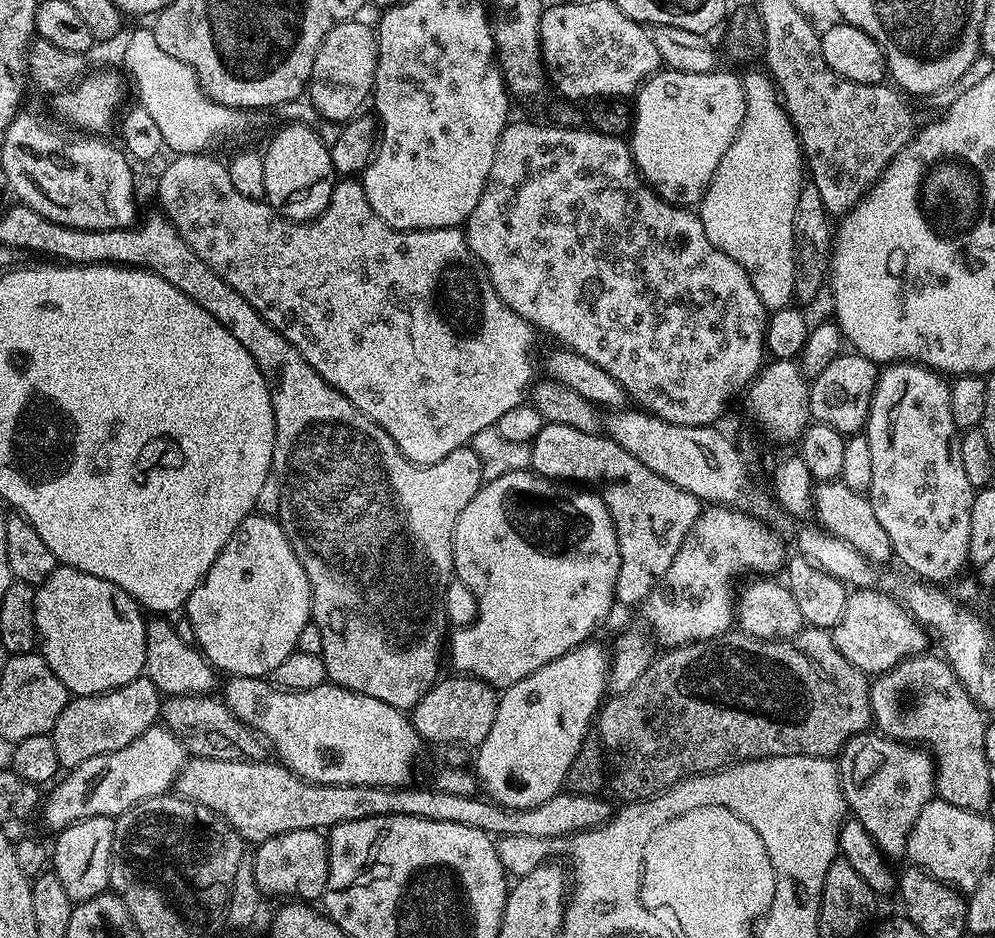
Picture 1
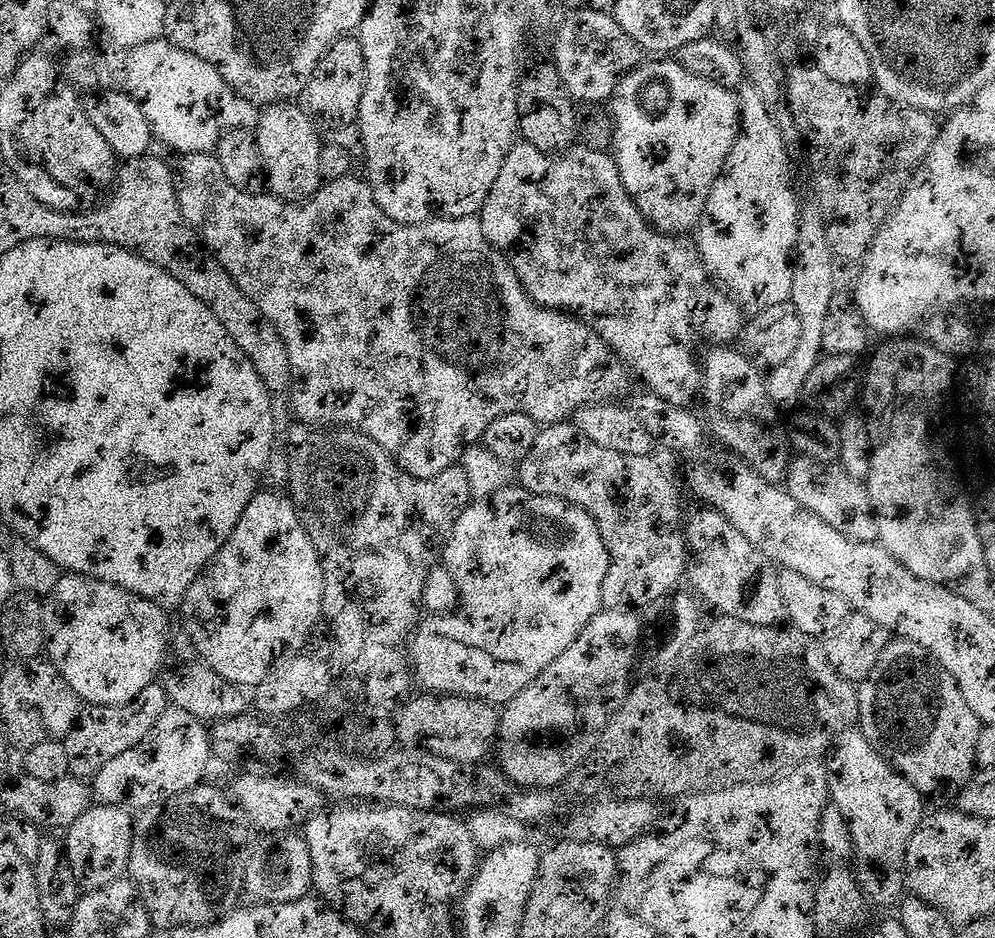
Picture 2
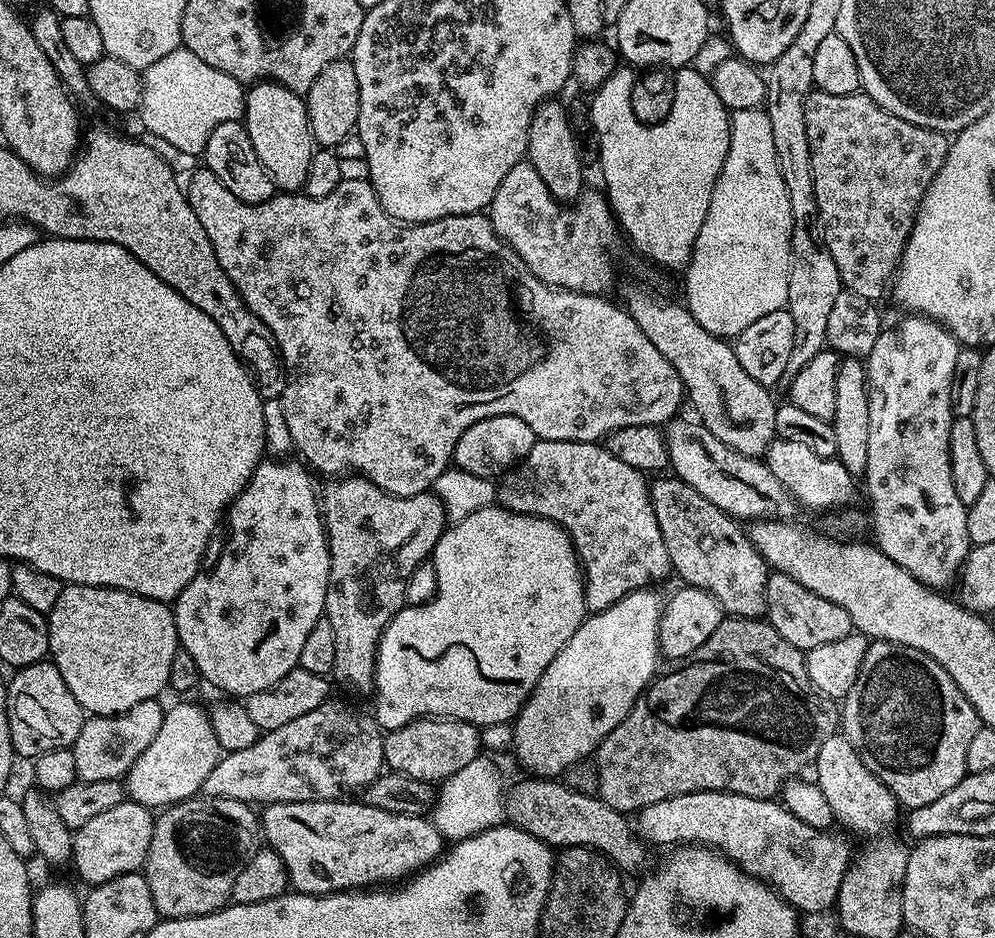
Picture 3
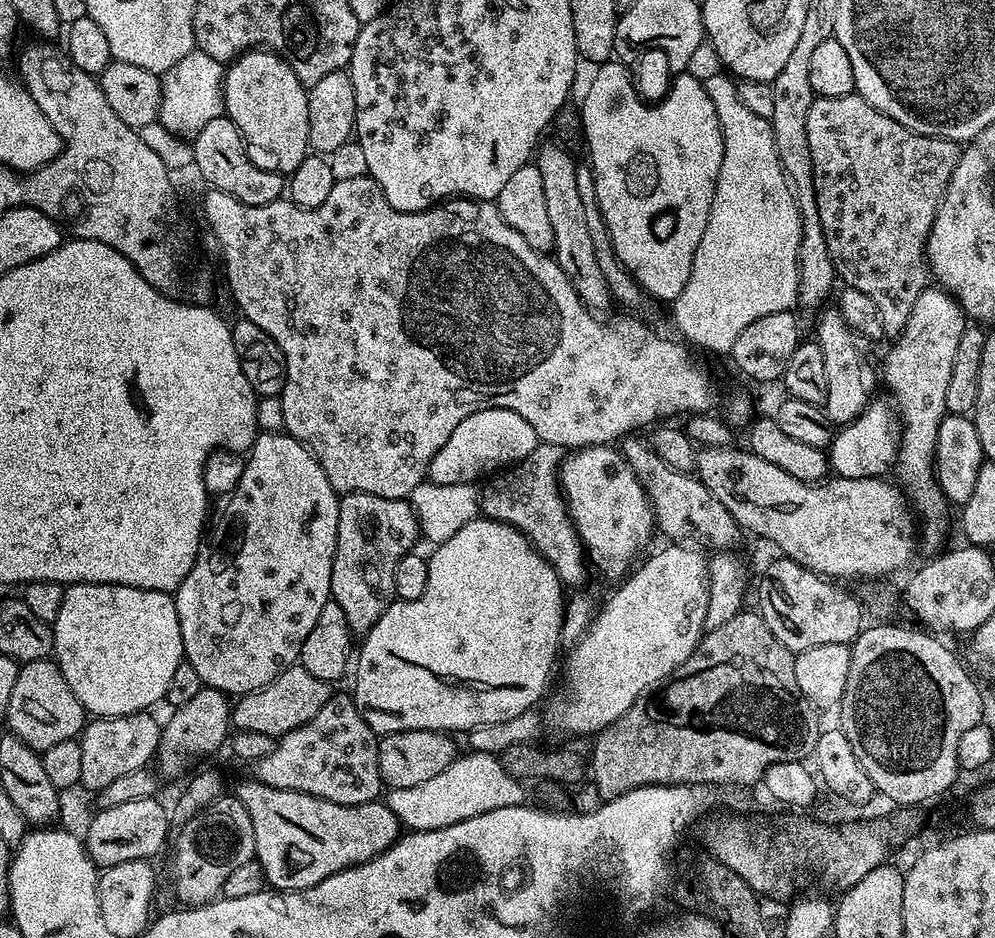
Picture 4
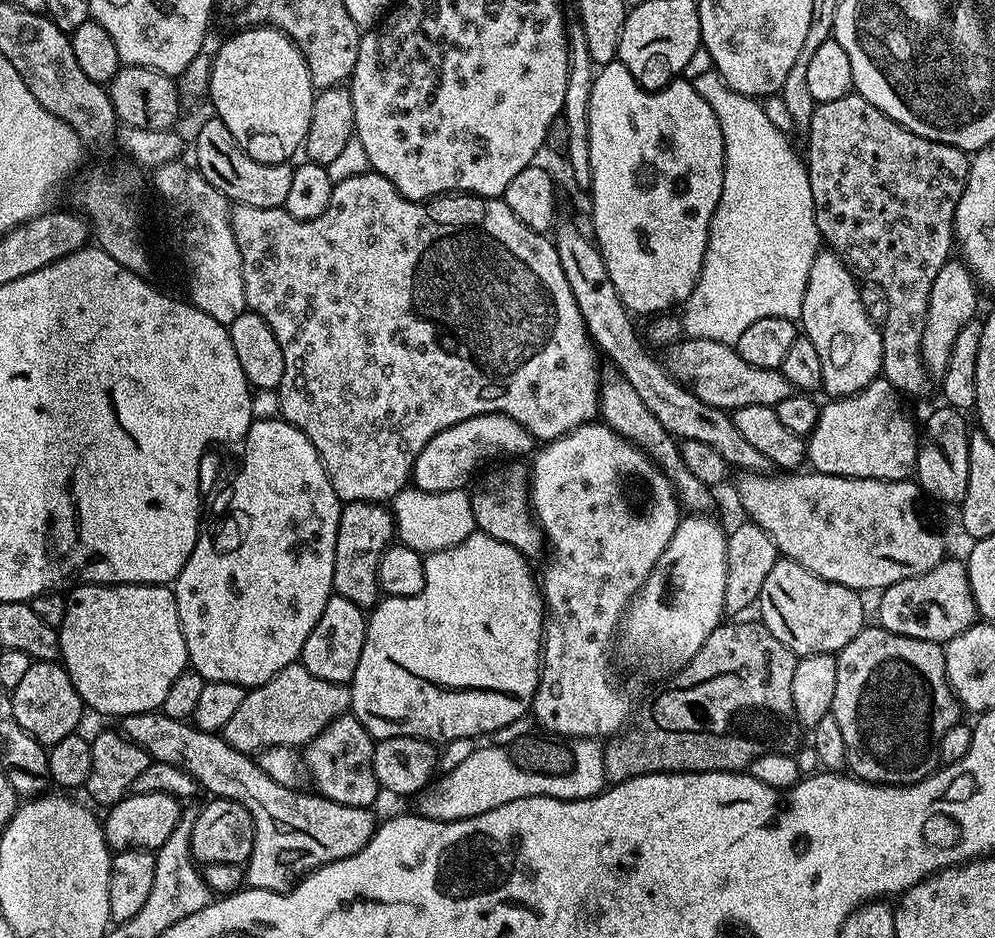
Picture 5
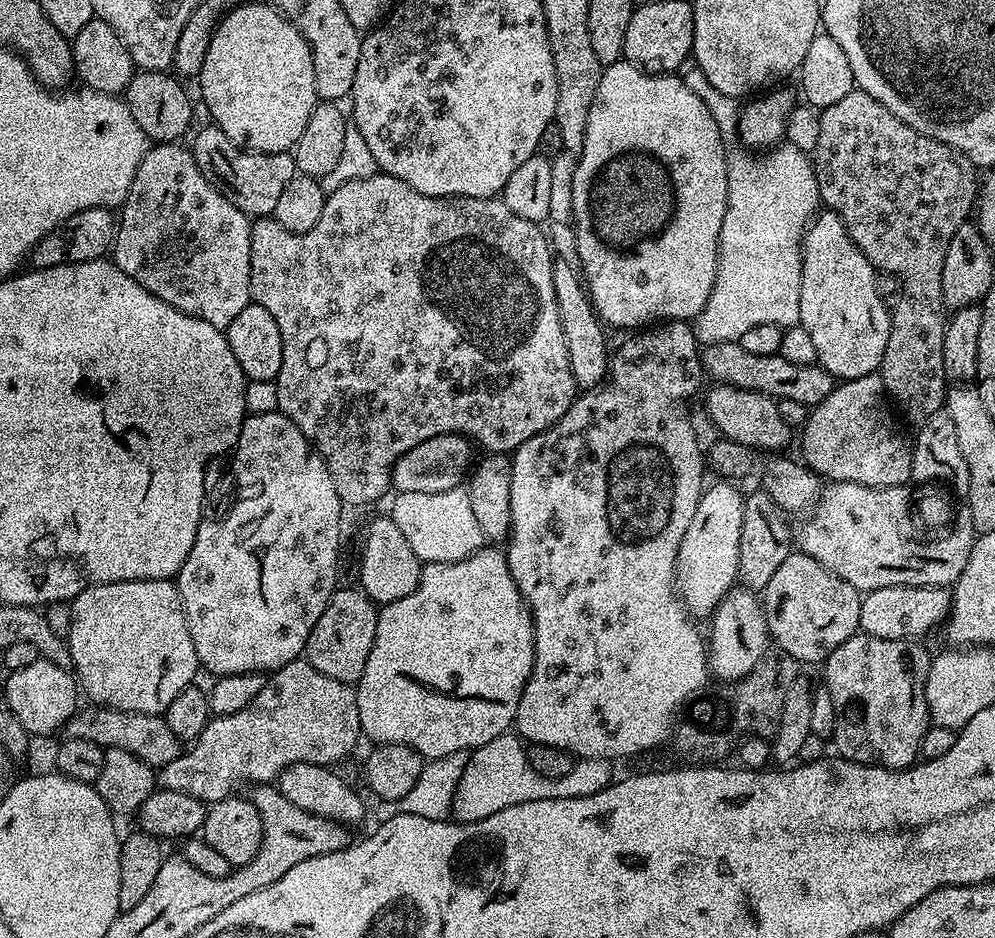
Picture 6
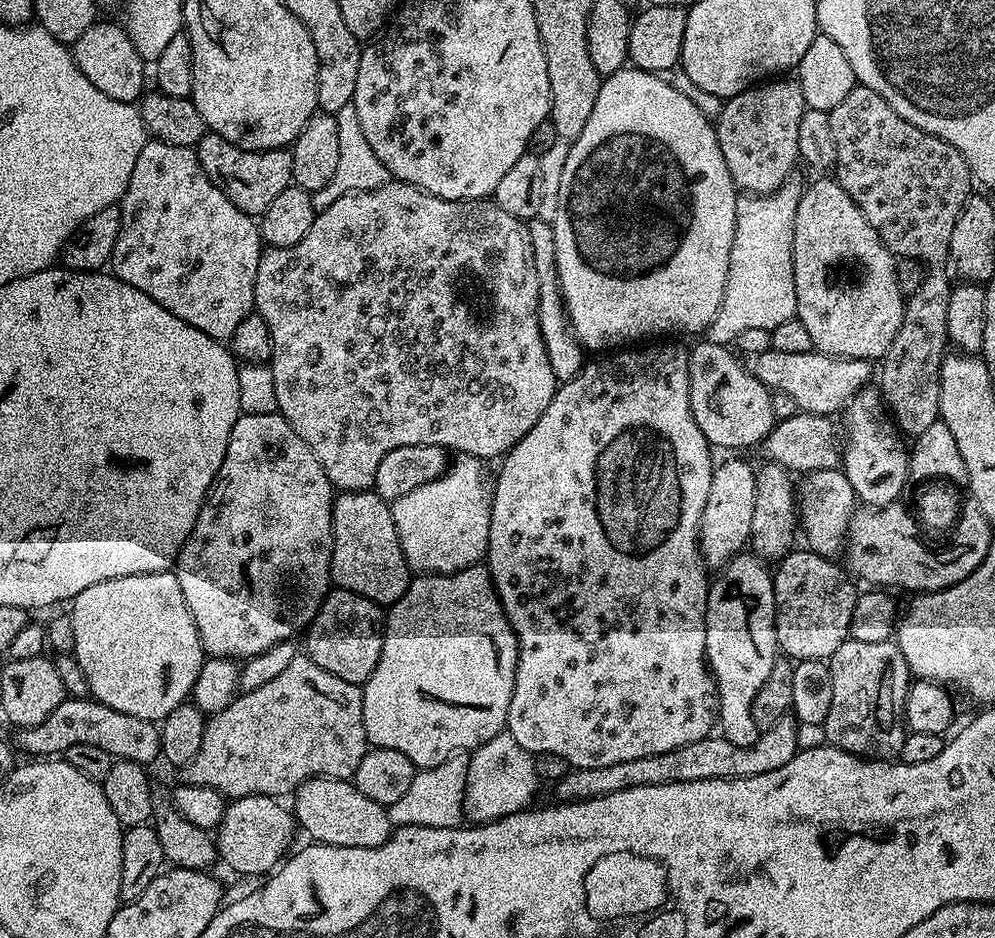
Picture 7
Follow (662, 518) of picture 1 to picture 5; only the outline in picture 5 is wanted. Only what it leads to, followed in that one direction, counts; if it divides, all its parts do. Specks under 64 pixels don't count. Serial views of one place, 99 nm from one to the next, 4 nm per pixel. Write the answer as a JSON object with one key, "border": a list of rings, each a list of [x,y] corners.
{"border":[[[520,462],[509,464],[512,464],[509,468],[489,467],[484,473],[489,472],[484,477],[481,475],[471,485],[474,522],[479,531],[490,534],[490,538],[498,538],[498,542],[506,542],[514,546],[514,550],[518,550],[523,556],[543,557],[546,552],[544,533],[541,532],[540,525],[536,523],[530,511],[529,469],[525,465],[523,468]]]}

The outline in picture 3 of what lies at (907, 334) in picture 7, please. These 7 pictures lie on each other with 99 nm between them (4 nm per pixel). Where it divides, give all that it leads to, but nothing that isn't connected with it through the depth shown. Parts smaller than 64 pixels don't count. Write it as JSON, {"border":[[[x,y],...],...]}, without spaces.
{"border":[[[814,90],[806,98],[806,138],[810,141],[810,166],[814,174],[814,194],[820,211],[820,230],[824,233],[824,245],[830,250],[830,258],[834,258],[834,266],[838,266],[841,285],[854,294],[862,294],[862,298],[873,302],[880,302],[884,295],[889,295],[894,284],[894,277],[901,267],[900,255],[905,255],[912,235],[912,222],[916,211],[920,208],[922,198],[942,162],[948,157],[949,137],[942,132],[935,132],[922,126],[914,126],[914,122],[906,122],[894,114],[890,114],[878,102],[874,102],[863,91],[851,92],[848,96],[835,96]]]}

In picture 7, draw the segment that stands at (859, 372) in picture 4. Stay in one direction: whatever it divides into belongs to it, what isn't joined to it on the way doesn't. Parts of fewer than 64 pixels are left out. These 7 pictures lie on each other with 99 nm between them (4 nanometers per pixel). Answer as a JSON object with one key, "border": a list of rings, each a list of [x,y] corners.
{"border":[[[835,179],[816,180],[801,191],[792,243],[796,319],[806,326],[815,351],[869,362],[879,361],[887,354],[894,334],[898,334],[898,326],[902,326],[906,303],[905,293],[900,293],[900,284],[896,281],[896,264],[897,257],[880,241],[862,210],[858,210],[850,194],[846,194]]]}

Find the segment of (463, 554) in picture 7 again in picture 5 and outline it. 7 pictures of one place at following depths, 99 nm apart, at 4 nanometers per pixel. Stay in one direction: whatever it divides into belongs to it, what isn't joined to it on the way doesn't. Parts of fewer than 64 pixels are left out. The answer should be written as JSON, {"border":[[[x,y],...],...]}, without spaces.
{"border":[[[409,486],[392,497],[390,511],[394,521],[394,532],[399,543],[421,554],[458,546],[458,542],[462,542],[470,533],[477,531],[472,497],[464,490],[427,493],[426,490]]]}

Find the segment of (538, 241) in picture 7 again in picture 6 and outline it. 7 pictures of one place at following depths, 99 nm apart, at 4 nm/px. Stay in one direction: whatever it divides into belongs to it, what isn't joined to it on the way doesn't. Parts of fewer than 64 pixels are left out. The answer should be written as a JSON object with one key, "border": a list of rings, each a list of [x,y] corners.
{"border":[[[553,259],[554,298],[558,304],[558,318],[562,322],[562,334],[570,358],[570,370],[574,374],[577,385],[587,390],[595,388],[607,377],[610,367],[610,348],[608,352],[608,344],[604,341],[605,329],[592,310],[581,273],[577,265],[569,260]]]}

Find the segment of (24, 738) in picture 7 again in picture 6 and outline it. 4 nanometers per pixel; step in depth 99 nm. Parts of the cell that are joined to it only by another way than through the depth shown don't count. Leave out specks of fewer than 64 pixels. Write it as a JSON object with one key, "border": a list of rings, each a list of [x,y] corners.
{"border":[[[103,706],[87,707],[81,707],[66,721],[62,729],[65,737],[86,738],[86,742],[94,742],[102,749],[126,750],[126,754],[134,754],[134,758],[146,762],[154,770],[166,766],[166,762],[174,762],[178,754],[178,741],[170,726],[166,726],[163,715],[123,712]]]}

